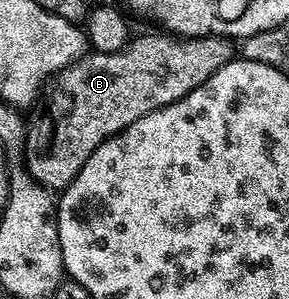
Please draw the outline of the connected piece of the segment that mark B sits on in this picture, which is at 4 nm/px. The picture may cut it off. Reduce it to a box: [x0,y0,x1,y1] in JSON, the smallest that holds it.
[28,31,236,189]

